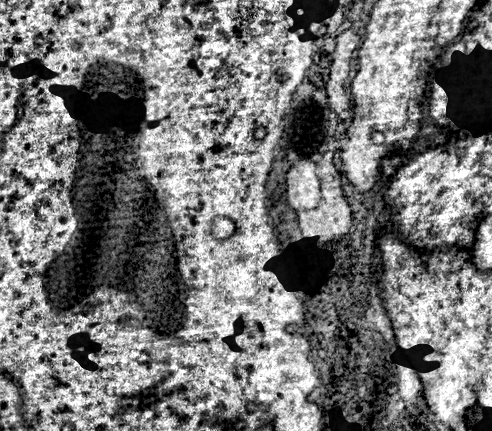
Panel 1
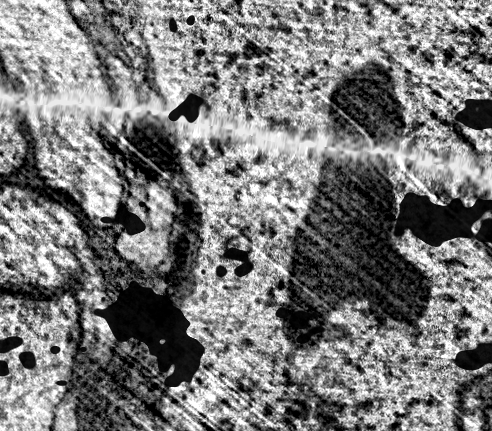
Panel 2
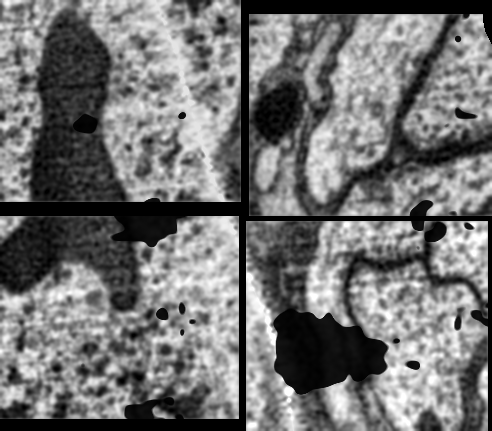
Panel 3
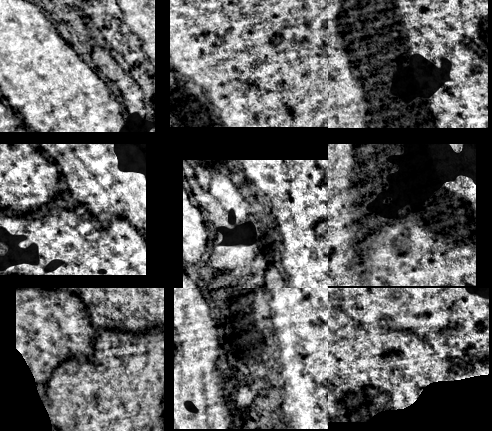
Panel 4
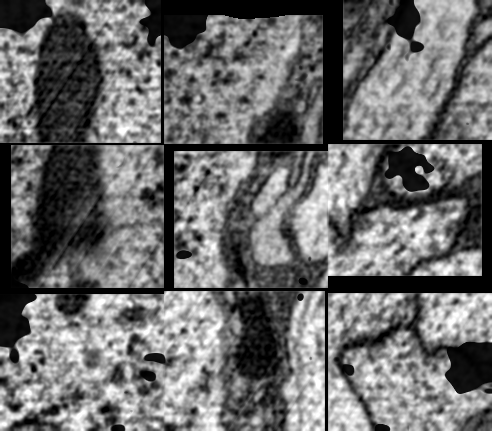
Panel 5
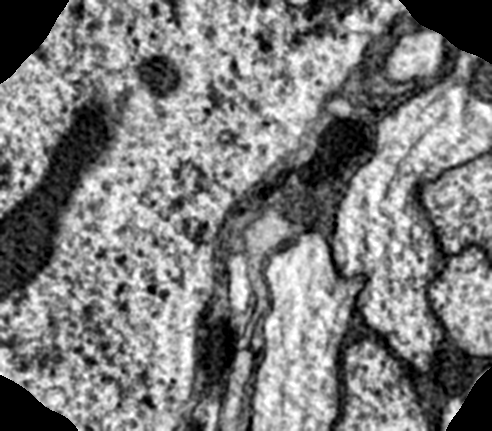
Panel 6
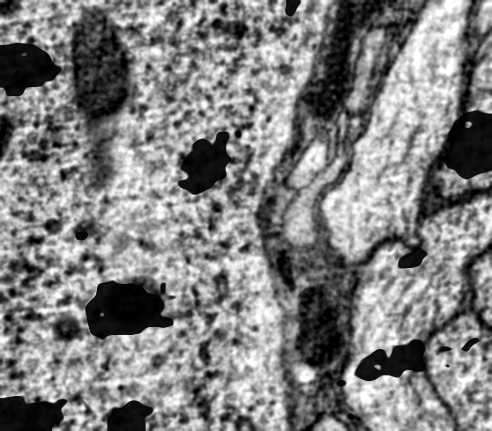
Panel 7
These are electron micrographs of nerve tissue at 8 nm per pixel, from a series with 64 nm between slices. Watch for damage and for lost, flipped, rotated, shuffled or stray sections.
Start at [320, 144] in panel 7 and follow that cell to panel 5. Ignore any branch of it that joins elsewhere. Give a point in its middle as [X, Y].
[275, 186]

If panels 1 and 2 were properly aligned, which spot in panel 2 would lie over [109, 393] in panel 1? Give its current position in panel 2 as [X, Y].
[365, 406]

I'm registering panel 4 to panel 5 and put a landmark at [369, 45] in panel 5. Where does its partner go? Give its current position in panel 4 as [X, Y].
[82, 47]

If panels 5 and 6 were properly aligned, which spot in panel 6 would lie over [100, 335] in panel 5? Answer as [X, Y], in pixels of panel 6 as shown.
[203, 63]

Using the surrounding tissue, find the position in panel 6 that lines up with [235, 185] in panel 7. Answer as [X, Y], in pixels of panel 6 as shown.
[185, 230]

